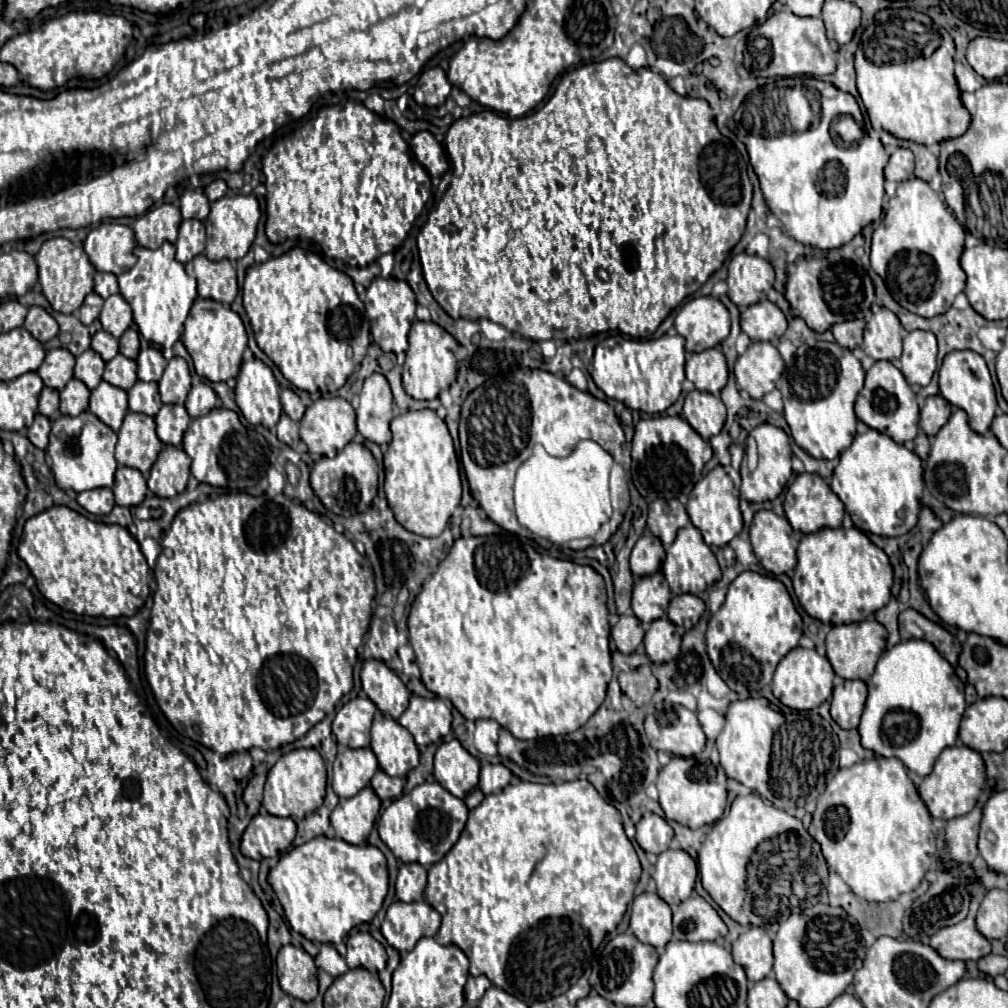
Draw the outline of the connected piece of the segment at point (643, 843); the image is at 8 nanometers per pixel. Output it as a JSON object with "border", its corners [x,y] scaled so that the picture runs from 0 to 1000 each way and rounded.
{"border":[[[643,807],[639,809],[631,818],[631,834],[641,846],[657,846],[665,840],[665,834],[669,830],[667,820],[661,816],[661,813]]]}

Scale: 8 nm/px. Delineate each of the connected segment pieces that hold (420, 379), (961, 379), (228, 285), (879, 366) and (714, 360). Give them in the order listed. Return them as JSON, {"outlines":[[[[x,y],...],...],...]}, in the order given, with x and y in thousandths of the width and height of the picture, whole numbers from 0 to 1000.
{"outlines":[[[[411,318],[407,326],[407,344],[403,348],[403,358],[401,358],[401,368],[399,368],[399,380],[401,388],[415,398],[427,398],[433,396],[437,388],[442,388],[448,378],[452,376],[452,348],[454,348],[454,338],[435,324],[433,320],[425,318]]],[[[946,348],[940,350],[933,364],[933,392],[946,404],[952,404],[960,412],[960,420],[968,430],[978,432],[988,410],[988,388],[984,382],[982,368],[976,356],[966,348]]],[[[194,253],[185,261],[185,271],[196,281],[196,295],[212,297],[228,303],[236,291],[234,269],[226,257],[208,259],[204,253]]],[[[869,358],[859,368],[859,380],[849,398],[849,414],[861,424],[879,430],[889,439],[905,438],[911,432],[911,400],[897,372],[883,358]]],[[[714,346],[687,350],[681,358],[681,376],[687,378],[692,388],[714,394],[714,388],[722,378],[722,362],[718,350]]]]}

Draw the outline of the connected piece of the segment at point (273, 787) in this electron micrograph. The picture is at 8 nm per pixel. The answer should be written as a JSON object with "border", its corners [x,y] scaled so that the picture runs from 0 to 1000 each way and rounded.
{"border":[[[294,743],[280,749],[268,763],[262,779],[262,801],[268,809],[300,813],[312,807],[321,797],[323,789],[324,765],[317,747],[313,743]]]}

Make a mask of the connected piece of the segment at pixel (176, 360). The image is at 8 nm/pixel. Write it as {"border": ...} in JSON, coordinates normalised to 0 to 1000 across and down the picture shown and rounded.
{"border":[[[171,354],[167,358],[167,364],[163,366],[163,372],[157,380],[161,400],[173,400],[183,402],[185,392],[190,383],[190,375],[187,360],[181,354]]]}

